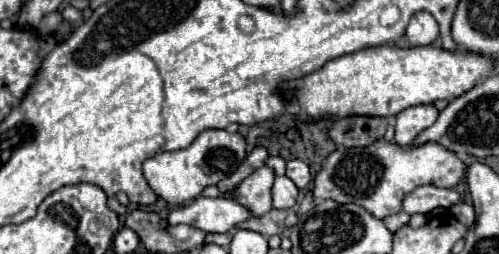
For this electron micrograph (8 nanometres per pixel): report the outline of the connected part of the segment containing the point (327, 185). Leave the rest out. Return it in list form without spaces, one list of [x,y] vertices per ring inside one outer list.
[[[379,139],[367,147],[337,147],[315,175],[313,199],[333,199],[341,205],[355,203],[377,219],[385,219],[387,215],[401,211],[403,197],[413,189],[421,185],[455,187],[463,181],[465,169],[467,165],[453,151],[439,143],[401,147],[397,143]]]

